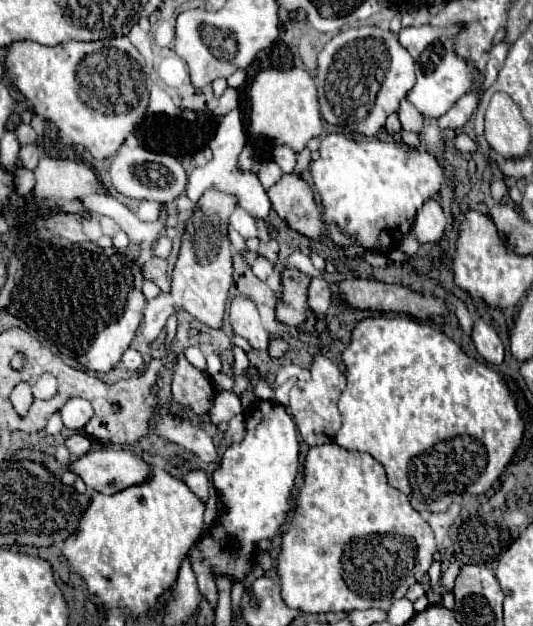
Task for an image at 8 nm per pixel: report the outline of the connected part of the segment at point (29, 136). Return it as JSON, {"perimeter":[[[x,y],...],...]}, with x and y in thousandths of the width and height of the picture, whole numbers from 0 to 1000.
{"perimeter":[[[39,196],[39,200],[36,200],[36,206],[32,206],[32,216],[36,216],[36,225],[39,225],[39,232],[51,232],[51,228],[62,228],[62,225],[69,225],[69,212],[66,212],[66,206],[62,206],[58,200],[51,200],[51,196]]]}

